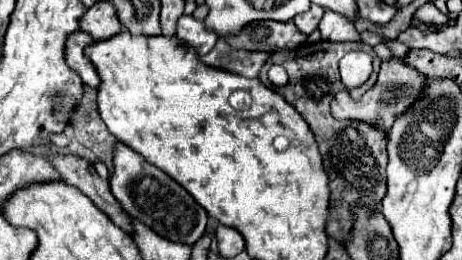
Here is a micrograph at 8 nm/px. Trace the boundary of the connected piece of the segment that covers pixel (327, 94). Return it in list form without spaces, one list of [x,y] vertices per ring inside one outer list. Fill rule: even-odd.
[[[320,40],[316,44],[304,44],[296,50],[276,50],[270,54],[266,64],[260,70],[260,82],[272,88],[268,80],[268,68],[274,62],[280,62],[286,72],[288,72],[288,84],[282,88],[276,88],[308,122],[312,128],[318,148],[324,158],[324,168],[330,176],[330,216],[328,216],[328,234],[338,240],[340,244],[350,242],[350,232],[354,228],[354,206],[356,204],[366,204],[370,208],[376,208],[376,204],[384,198],[386,194],[386,134],[384,130],[378,130],[374,126],[368,126],[366,122],[356,122],[356,120],[336,120],[330,114],[330,102],[336,96],[338,90],[344,88],[340,82],[340,72],[338,72],[338,62],[340,58],[350,52],[350,50],[364,50],[374,54],[374,50],[360,42],[328,42]]]

